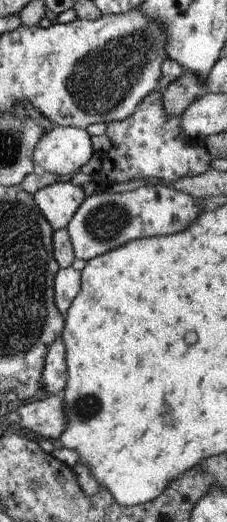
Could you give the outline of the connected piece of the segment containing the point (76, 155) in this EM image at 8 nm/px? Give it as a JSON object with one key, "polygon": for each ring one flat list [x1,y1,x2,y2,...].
{"polygon":[[56,126,39,137,31,154,36,171,57,177,77,173,93,153,90,135,84,129]]}

